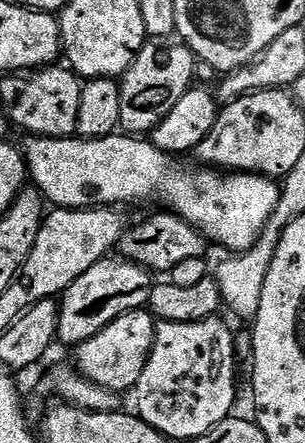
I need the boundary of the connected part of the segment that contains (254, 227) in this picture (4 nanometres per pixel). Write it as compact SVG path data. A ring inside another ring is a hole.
M112 135L110 137L32 137L28 136L27 146L21 152L27 162L30 180L34 188L52 206L60 209L93 209L96 207L124 207L134 201L147 201L159 196L166 208L185 219L194 229L202 233L212 246L220 245L231 253L243 253L261 235L277 207L280 186L270 177L259 173L237 173L220 171L214 167L186 169L178 165L172 154L161 152L150 140L135 135Z

